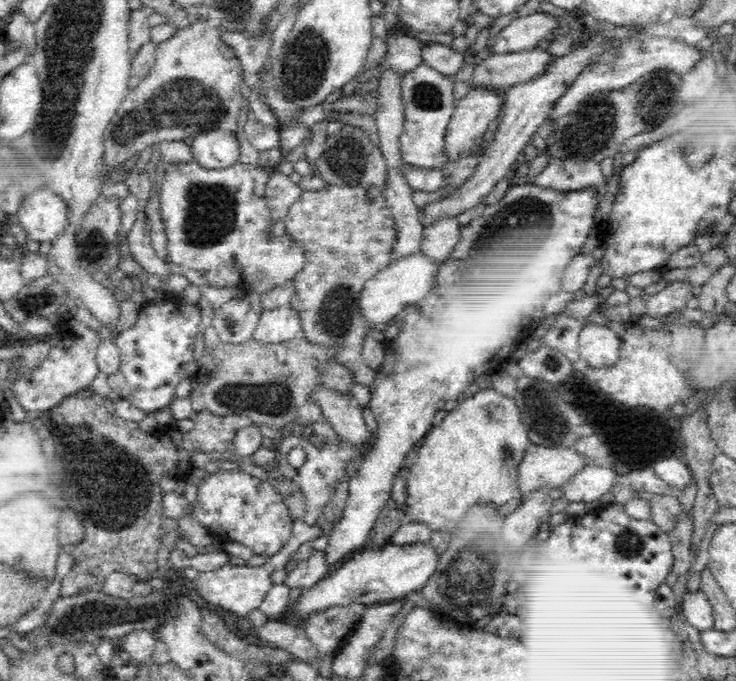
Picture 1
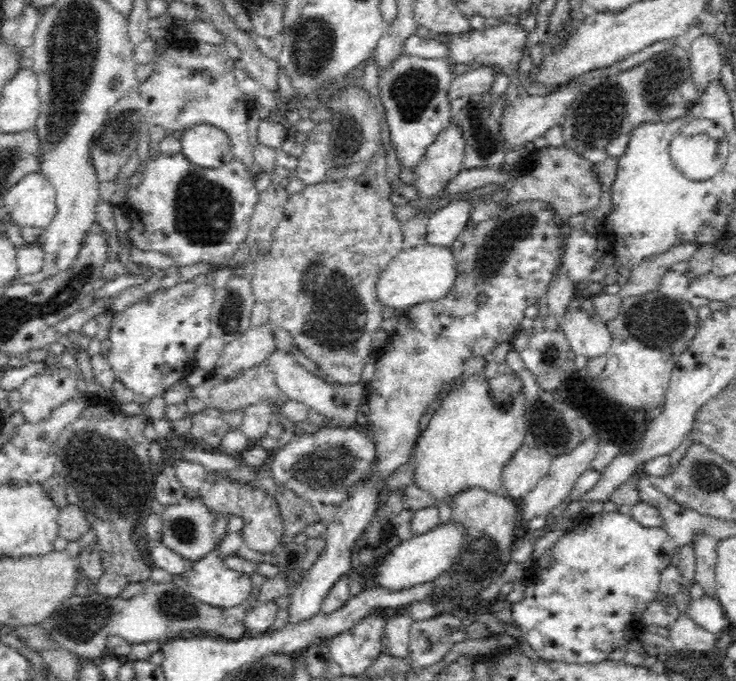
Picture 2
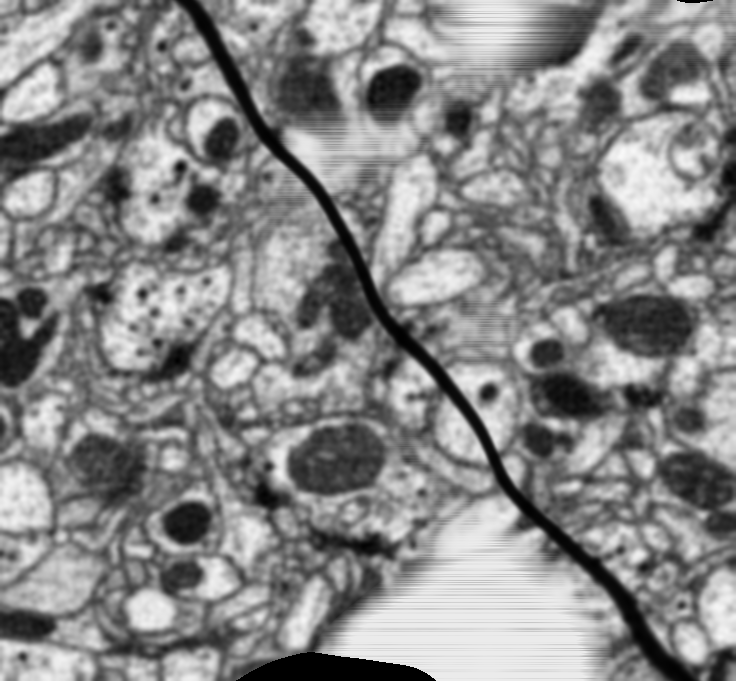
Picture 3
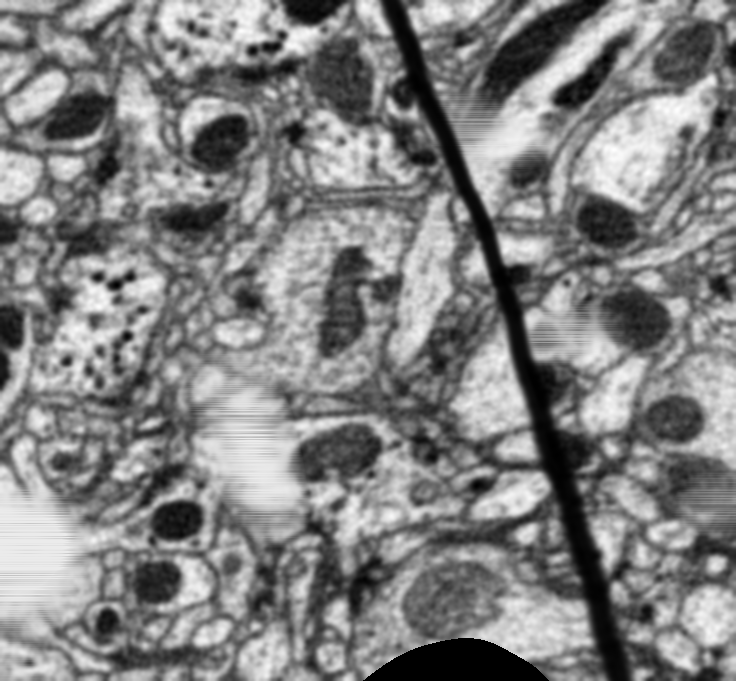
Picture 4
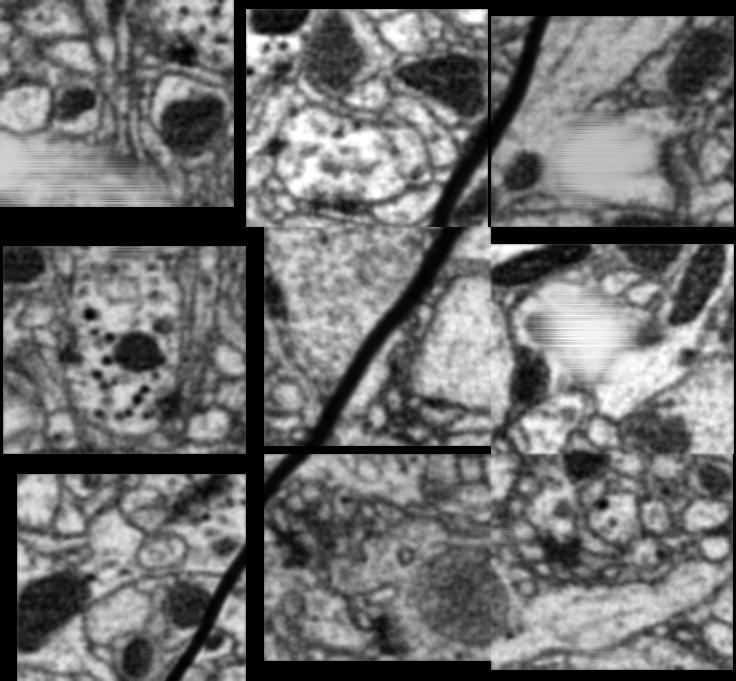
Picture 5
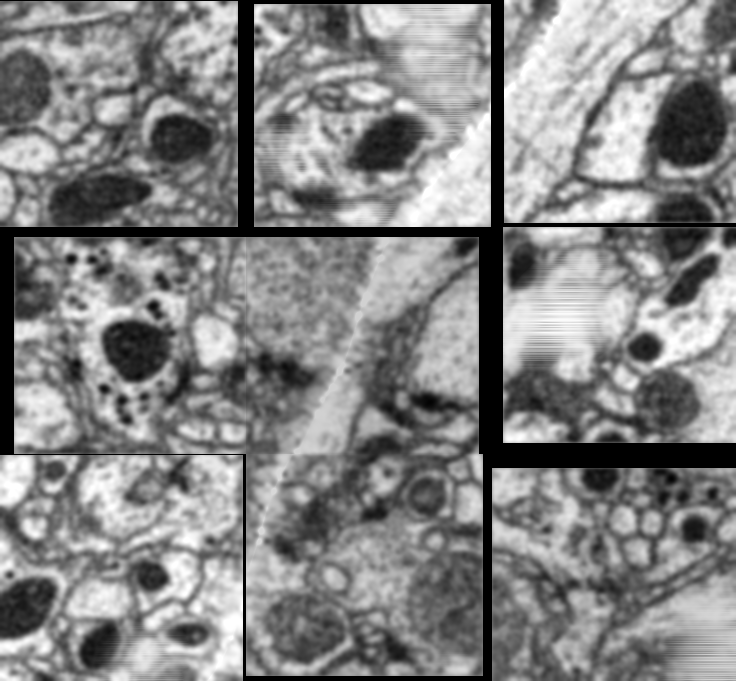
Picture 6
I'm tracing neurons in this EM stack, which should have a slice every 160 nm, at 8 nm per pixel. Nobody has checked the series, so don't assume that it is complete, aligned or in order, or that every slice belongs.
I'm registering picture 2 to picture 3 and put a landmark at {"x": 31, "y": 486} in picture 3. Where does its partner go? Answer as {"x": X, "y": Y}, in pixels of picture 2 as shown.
{"x": 28, "y": 489}

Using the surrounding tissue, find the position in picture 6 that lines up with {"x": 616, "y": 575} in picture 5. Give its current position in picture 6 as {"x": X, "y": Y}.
{"x": 625, "y": 599}

